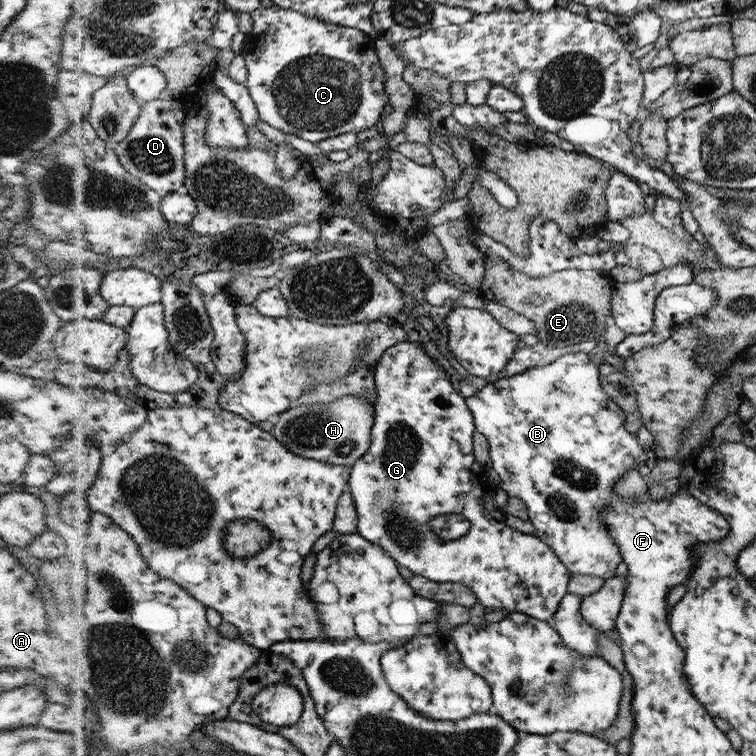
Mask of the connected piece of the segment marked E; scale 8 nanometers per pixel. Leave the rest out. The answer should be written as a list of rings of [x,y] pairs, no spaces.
[[[490,257],[478,290],[484,302],[503,304],[532,320],[541,344],[567,349],[586,340],[602,340],[606,316],[612,311],[612,285],[608,273],[600,270],[568,269],[548,276],[528,276],[510,269],[503,259]]]

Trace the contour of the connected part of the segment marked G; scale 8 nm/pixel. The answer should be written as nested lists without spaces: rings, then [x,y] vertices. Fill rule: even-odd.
[[[408,339],[387,348],[375,366],[375,384],[377,397],[375,400],[376,413],[375,422],[372,428],[372,443],[365,455],[362,455],[356,463],[351,465],[349,475],[349,491],[352,495],[355,509],[357,512],[357,533],[365,537],[372,544],[377,544],[385,549],[399,566],[408,568],[415,575],[429,577],[434,582],[459,582],[468,585],[477,595],[477,600],[485,606],[485,612],[499,611],[504,609],[511,612],[521,612],[522,614],[546,621],[554,616],[557,608],[560,607],[561,600],[568,594],[569,569],[557,557],[557,553],[549,547],[545,541],[540,540],[535,534],[530,535],[514,530],[507,524],[506,513],[500,510],[496,504],[496,494],[498,486],[492,484],[492,478],[488,474],[488,469],[484,464],[476,462],[476,454],[473,452],[473,436],[477,434],[476,422],[472,422],[471,410],[464,404],[464,398],[454,392],[452,384],[446,378],[446,372],[442,366],[438,366],[432,358],[426,356],[426,352],[418,346],[418,343],[412,343]],[[443,514],[460,514],[465,516],[471,522],[469,534],[454,541],[442,541],[438,535],[435,535],[431,529],[430,522],[434,516]]]

